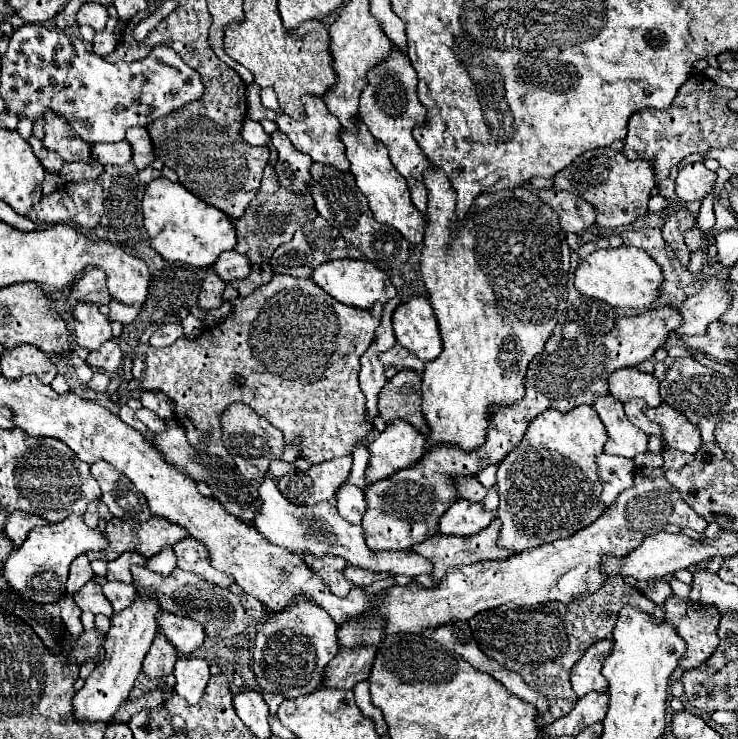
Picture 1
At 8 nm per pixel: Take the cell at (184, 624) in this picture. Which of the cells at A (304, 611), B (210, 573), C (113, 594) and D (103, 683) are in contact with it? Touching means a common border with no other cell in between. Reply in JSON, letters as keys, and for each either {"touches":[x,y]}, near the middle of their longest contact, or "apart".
{"A":"apart","B":"apart","C":"apart","D":{"touches":[156,621]}}

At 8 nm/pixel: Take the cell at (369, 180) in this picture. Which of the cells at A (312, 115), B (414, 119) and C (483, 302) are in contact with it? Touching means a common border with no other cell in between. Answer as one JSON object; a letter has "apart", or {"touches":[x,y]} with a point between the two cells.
{"A":{"touches":[344,149]},"B":{"touches":[391,163]},"C":{"touches":[424,219]}}

